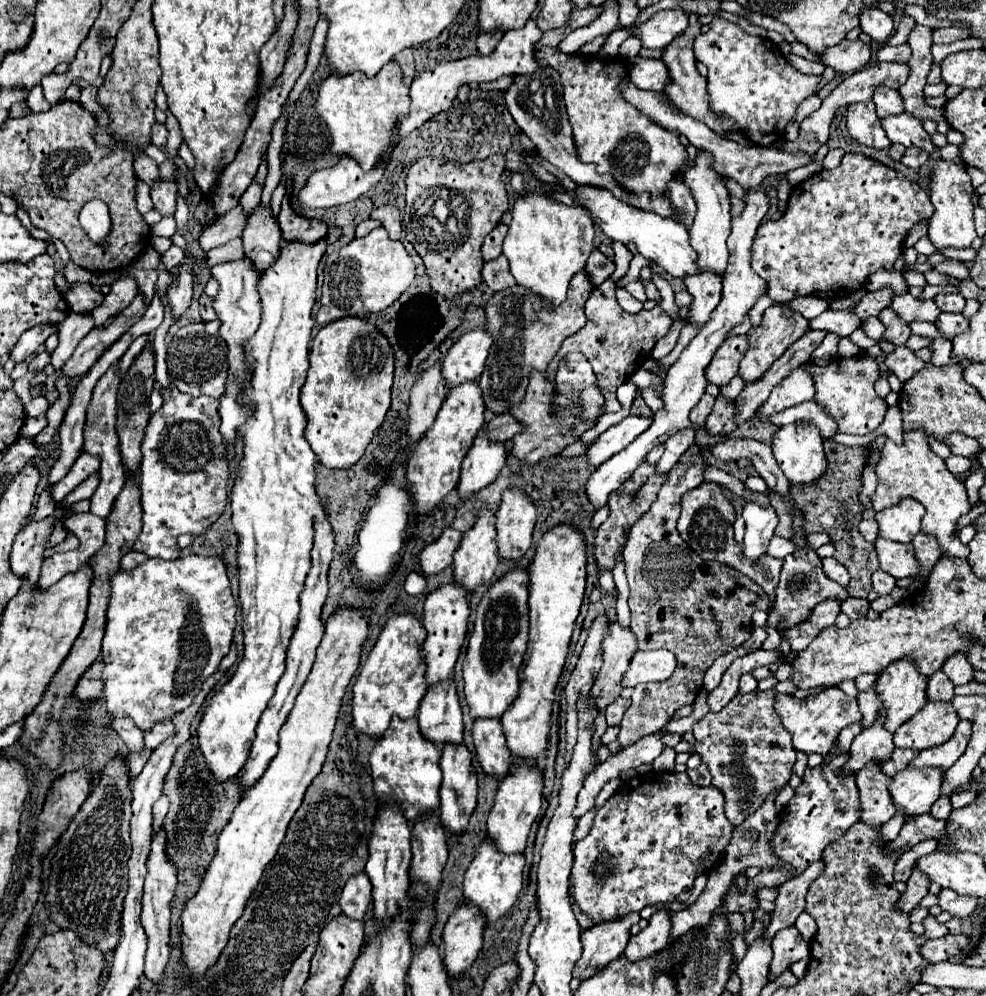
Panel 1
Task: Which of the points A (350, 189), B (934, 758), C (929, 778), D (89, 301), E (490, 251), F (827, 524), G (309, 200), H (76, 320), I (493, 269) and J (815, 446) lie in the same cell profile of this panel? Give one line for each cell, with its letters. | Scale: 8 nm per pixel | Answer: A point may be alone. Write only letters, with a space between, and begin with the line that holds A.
A G
B
C
D
E
F
H
I
J

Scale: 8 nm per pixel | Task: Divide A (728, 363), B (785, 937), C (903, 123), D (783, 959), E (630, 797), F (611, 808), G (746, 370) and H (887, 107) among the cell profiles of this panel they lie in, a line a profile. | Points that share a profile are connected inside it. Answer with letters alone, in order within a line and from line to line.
A
B D
C
E F
G
H

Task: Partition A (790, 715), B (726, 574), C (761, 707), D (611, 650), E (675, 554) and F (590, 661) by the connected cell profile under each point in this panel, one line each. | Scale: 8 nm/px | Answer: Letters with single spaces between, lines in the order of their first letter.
A
B E
C
D
F

